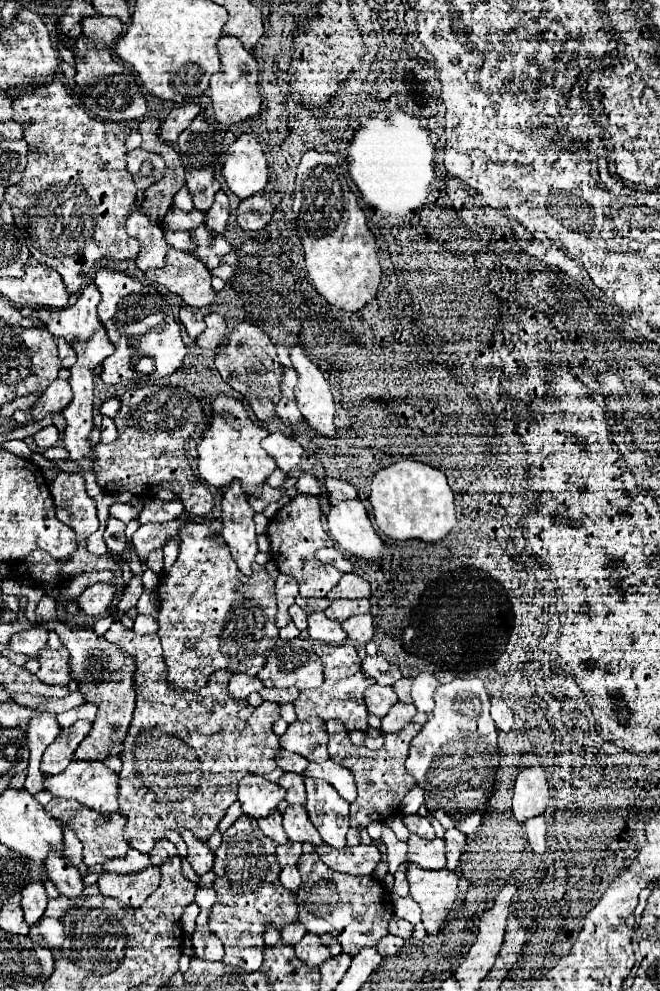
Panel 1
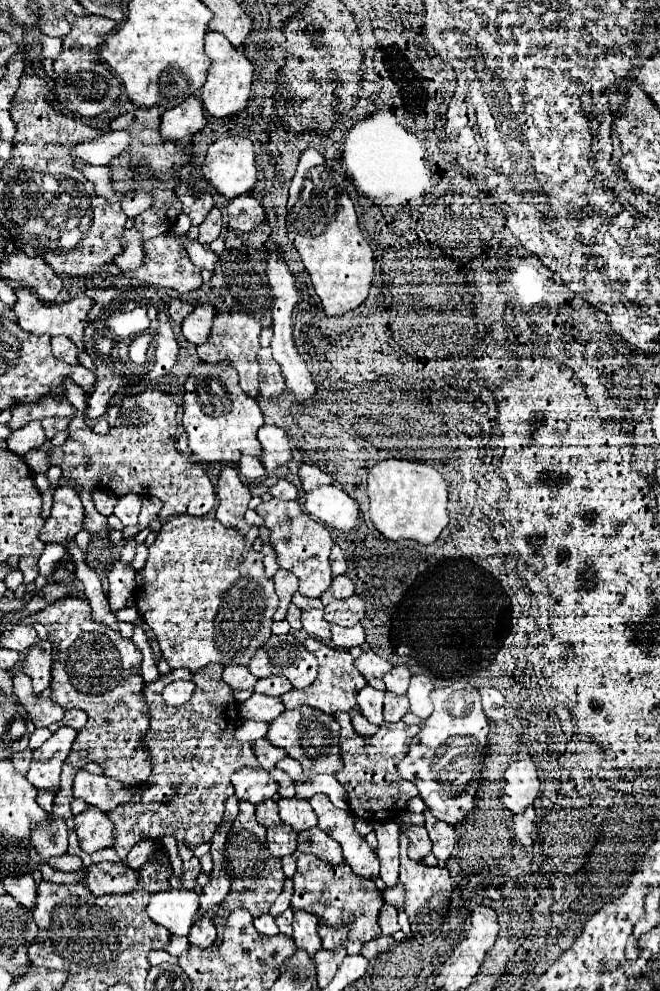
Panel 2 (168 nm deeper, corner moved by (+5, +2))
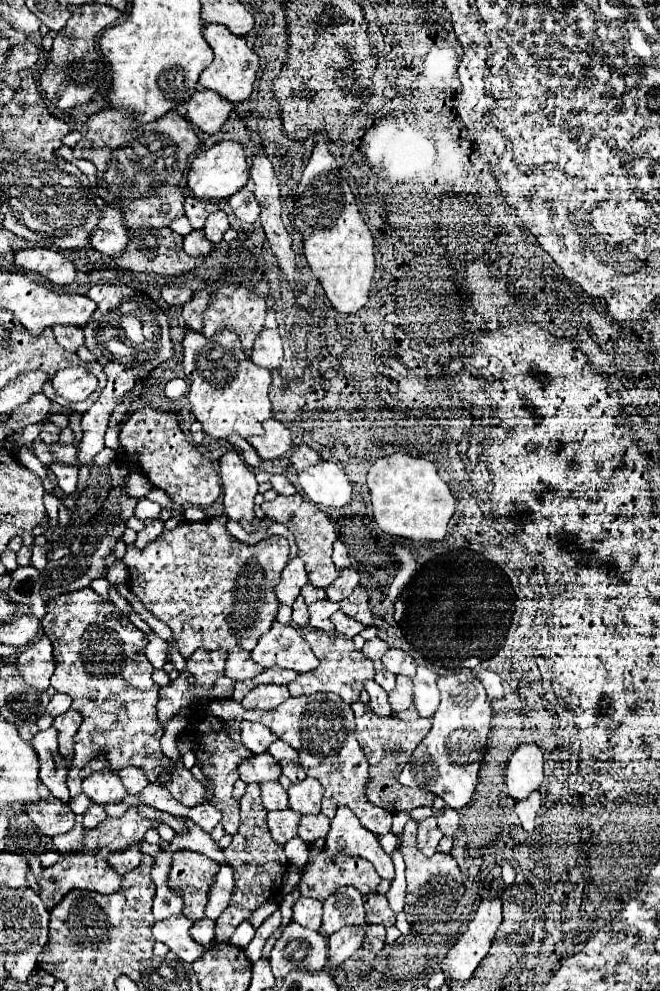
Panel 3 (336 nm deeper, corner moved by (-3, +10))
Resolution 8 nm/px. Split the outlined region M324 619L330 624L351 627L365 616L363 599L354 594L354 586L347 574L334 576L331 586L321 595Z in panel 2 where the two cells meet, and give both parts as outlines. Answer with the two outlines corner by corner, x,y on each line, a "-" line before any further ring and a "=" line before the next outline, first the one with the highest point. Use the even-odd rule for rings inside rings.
347,574
334,576
331,586
321,595
323,606
336,601
337,599
347,599
354,594
354,586
=
353,594
347,599
337,599
324,606
324,619
330,624
351,627
362,621
366,612
365,607
363,599

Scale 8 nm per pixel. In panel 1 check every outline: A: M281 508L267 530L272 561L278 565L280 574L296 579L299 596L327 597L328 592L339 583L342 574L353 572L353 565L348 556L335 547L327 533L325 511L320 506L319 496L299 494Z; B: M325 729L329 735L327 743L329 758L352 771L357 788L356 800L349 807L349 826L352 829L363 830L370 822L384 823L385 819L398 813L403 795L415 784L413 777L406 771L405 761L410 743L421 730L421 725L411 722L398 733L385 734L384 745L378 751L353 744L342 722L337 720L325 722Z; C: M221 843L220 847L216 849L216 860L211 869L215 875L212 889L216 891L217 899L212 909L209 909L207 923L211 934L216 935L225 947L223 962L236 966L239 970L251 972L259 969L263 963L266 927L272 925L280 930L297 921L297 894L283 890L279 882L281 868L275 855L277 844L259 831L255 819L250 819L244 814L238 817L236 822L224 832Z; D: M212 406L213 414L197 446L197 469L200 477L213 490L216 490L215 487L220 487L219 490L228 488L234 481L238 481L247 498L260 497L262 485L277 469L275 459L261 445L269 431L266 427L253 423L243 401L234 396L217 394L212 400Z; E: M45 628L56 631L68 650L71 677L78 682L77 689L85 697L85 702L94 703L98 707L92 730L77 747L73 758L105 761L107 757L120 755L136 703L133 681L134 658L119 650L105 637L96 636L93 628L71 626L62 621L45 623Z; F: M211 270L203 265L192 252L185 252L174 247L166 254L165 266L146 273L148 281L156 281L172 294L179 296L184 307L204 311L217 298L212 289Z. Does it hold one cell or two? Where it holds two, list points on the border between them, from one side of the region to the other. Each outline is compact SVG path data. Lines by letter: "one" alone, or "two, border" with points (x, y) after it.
A: two, border (334, 546), (323, 546), (314, 555), (320, 561), (335, 566), (343, 573)
B: one
C: one
D: one
E: one
F: one

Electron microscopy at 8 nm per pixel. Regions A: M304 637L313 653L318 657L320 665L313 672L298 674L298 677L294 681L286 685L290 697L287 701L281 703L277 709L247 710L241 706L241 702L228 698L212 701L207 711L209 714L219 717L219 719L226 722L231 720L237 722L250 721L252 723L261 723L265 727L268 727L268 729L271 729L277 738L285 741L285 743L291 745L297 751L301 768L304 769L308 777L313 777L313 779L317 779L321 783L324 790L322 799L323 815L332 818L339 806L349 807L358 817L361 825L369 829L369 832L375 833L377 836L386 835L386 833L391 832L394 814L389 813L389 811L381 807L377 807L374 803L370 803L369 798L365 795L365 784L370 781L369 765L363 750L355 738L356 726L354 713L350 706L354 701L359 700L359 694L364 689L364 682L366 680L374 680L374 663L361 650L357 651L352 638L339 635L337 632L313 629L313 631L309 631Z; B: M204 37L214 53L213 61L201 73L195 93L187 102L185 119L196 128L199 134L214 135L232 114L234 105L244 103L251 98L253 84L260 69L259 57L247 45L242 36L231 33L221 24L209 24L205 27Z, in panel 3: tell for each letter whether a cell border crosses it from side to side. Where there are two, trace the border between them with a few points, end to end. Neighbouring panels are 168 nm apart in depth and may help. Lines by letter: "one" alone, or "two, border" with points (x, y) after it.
A: two, border (290, 696), (329, 691), (334, 692), (349, 704)
B: two, border (199, 87), (208, 88), (234, 104)

